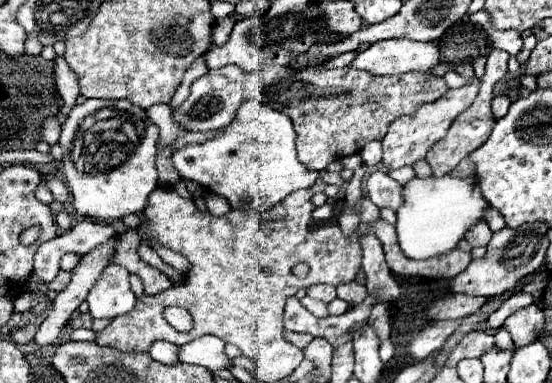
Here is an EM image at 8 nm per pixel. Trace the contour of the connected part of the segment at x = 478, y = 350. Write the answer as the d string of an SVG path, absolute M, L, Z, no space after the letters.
M471 331L467 333L459 345L449 353L447 357L447 365L455 367L461 359L469 359L469 357L481 357L489 347L495 345L495 339L491 333L485 331Z

